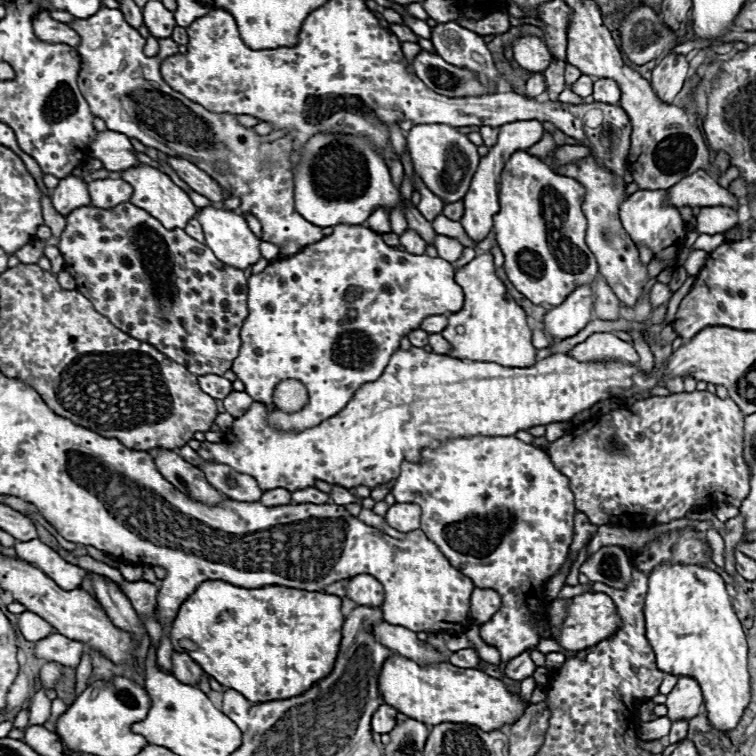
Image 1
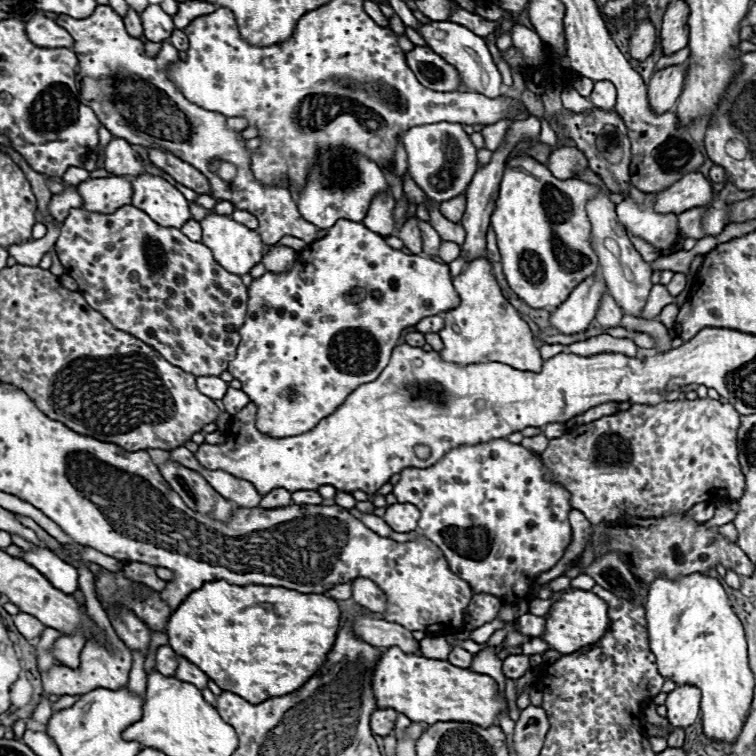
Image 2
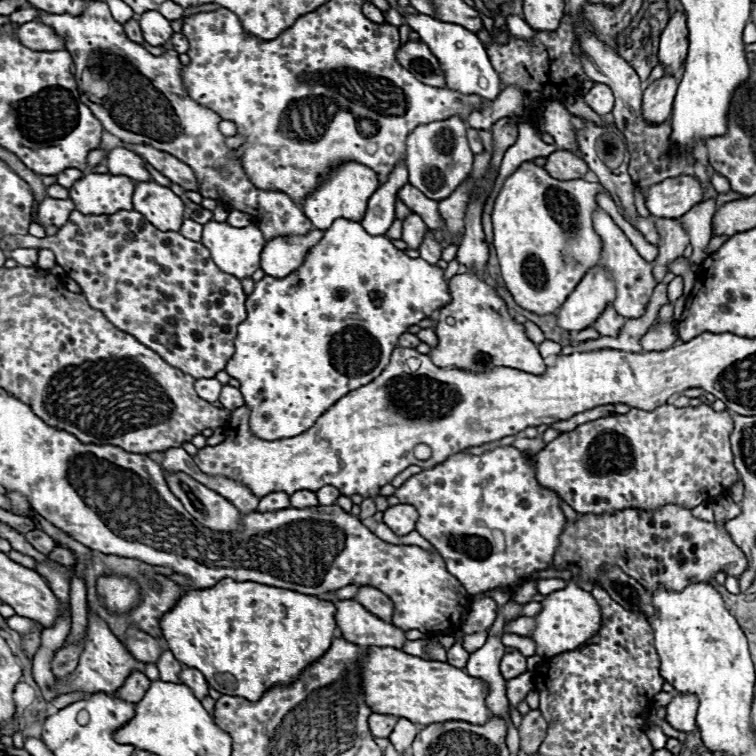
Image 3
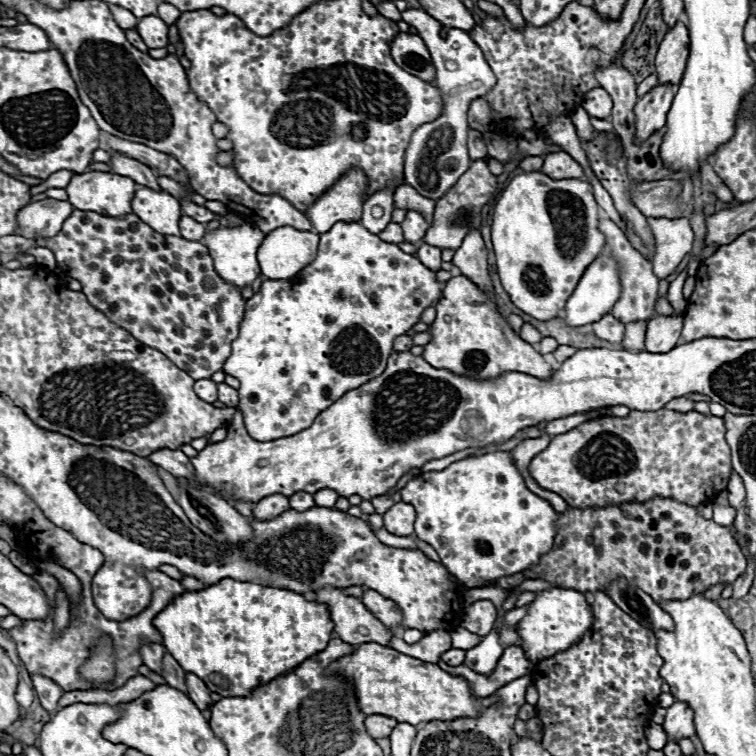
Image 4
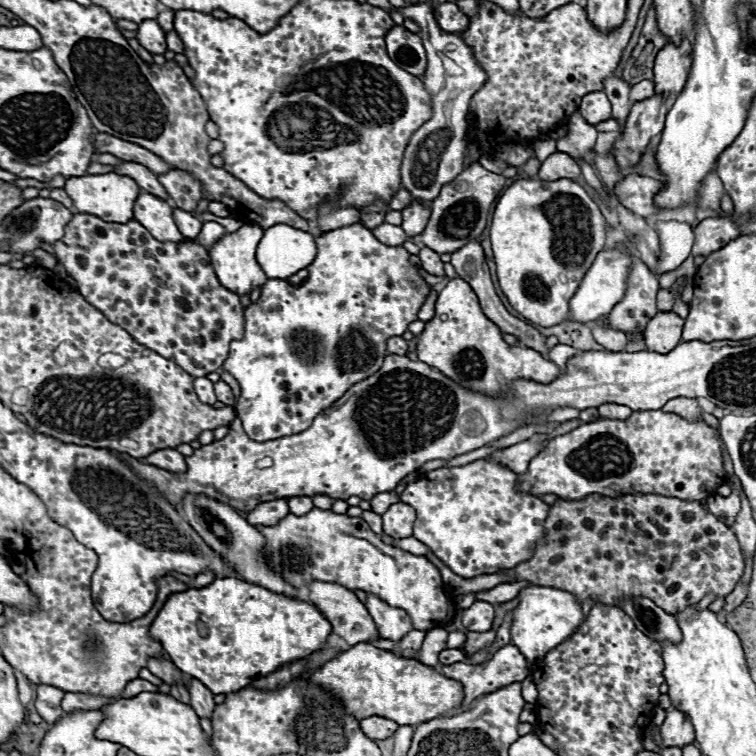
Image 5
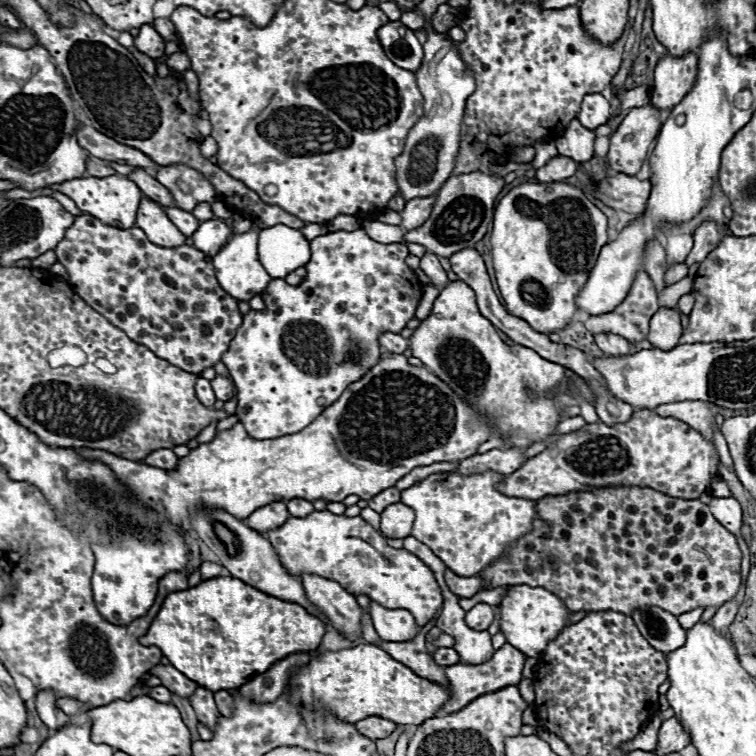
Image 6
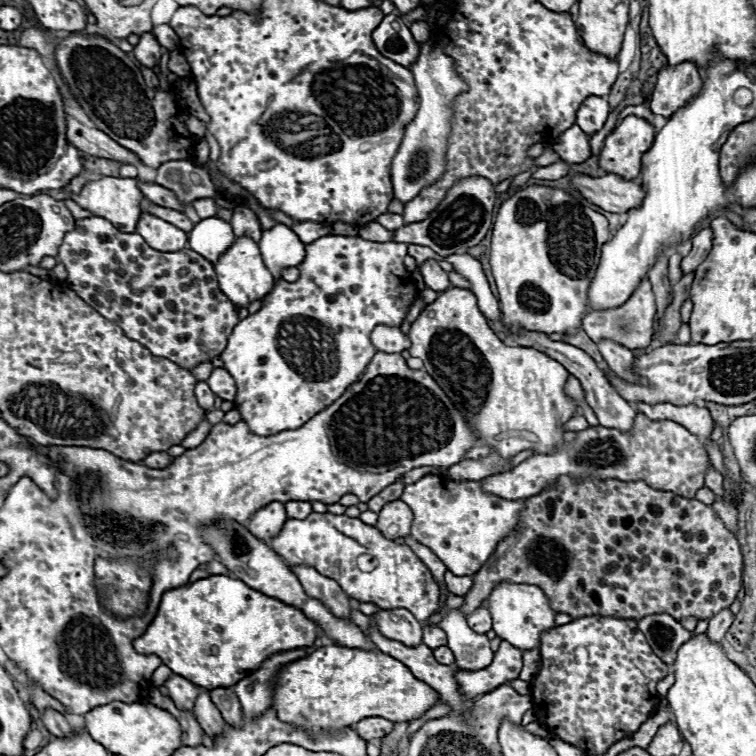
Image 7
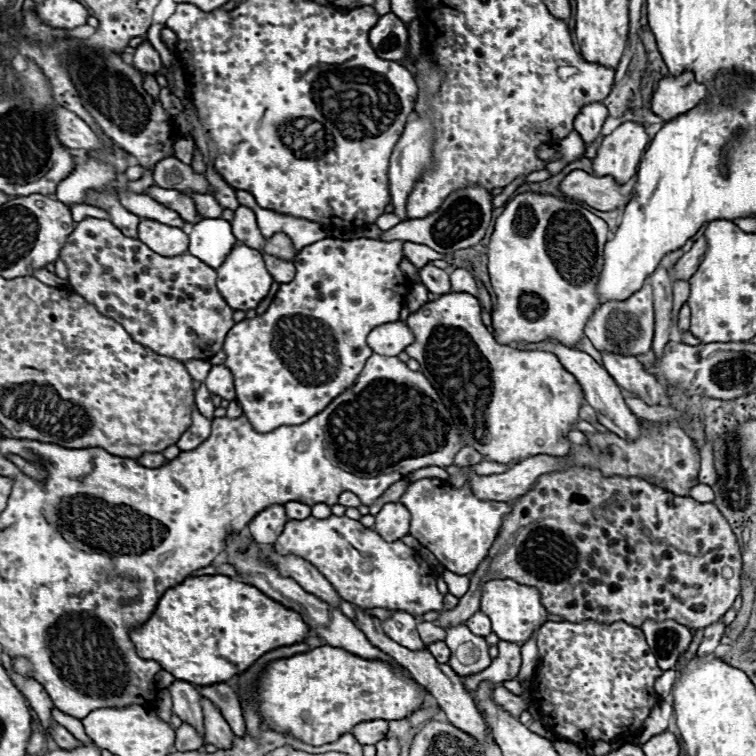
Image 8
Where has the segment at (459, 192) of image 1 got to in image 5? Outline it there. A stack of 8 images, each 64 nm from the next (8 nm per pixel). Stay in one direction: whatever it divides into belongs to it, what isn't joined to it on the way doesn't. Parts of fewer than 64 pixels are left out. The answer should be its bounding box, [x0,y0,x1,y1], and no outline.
[400,2,488,200]

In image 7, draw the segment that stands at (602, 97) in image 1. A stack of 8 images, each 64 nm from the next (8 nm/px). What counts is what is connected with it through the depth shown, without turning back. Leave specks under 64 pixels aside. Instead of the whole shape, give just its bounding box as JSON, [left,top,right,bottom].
[576,96,610,134]

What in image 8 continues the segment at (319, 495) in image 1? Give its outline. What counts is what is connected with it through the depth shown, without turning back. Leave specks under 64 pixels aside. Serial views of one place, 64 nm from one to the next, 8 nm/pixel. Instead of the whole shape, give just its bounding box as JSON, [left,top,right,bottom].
[284,502,310,520]

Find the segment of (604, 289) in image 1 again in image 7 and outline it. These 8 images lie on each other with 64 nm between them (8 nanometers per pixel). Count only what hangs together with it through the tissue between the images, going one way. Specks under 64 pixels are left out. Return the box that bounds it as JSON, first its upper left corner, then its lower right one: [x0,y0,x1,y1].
[598,340,642,382]

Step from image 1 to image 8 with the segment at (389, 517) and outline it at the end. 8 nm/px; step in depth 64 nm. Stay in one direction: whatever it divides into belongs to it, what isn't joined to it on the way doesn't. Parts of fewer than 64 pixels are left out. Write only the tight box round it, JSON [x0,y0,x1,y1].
[374,502,410,542]

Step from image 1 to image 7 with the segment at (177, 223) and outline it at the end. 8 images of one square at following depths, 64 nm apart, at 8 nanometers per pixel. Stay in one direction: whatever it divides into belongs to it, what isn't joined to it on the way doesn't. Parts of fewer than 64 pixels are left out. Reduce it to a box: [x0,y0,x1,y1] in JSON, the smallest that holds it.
[136,212,188,252]

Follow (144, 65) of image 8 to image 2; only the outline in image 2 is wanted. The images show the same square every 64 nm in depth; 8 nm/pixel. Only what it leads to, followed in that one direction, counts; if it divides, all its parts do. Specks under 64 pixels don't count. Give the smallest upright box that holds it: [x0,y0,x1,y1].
[140,4,174,42]

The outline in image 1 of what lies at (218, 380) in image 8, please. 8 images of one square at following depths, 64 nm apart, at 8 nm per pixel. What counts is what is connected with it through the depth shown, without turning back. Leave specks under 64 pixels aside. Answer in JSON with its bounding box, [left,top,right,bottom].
[224,392,254,416]

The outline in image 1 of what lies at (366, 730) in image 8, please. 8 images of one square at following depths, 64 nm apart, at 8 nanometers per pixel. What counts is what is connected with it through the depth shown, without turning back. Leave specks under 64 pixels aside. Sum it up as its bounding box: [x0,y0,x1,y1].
[372,704,396,734]

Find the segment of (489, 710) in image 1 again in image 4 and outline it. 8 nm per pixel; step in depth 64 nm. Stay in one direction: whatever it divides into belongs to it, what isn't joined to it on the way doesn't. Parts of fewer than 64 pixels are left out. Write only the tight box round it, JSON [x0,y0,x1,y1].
[330,644,482,724]

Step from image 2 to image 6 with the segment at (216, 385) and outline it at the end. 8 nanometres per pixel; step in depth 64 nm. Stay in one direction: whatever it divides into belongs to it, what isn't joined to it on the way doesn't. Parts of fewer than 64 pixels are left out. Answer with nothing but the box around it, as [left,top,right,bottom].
[196,378,216,406]

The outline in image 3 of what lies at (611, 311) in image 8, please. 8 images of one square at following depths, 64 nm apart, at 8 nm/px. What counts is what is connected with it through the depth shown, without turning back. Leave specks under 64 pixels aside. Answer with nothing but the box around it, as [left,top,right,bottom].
[594,208,656,318]

